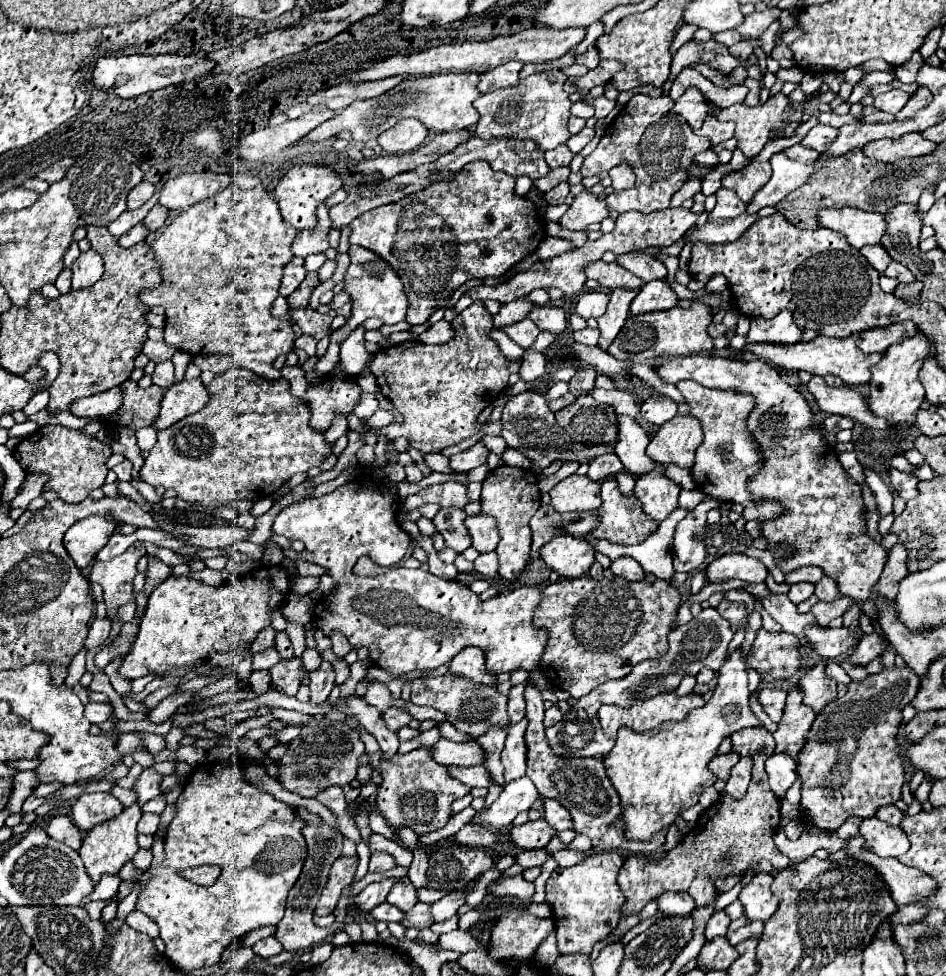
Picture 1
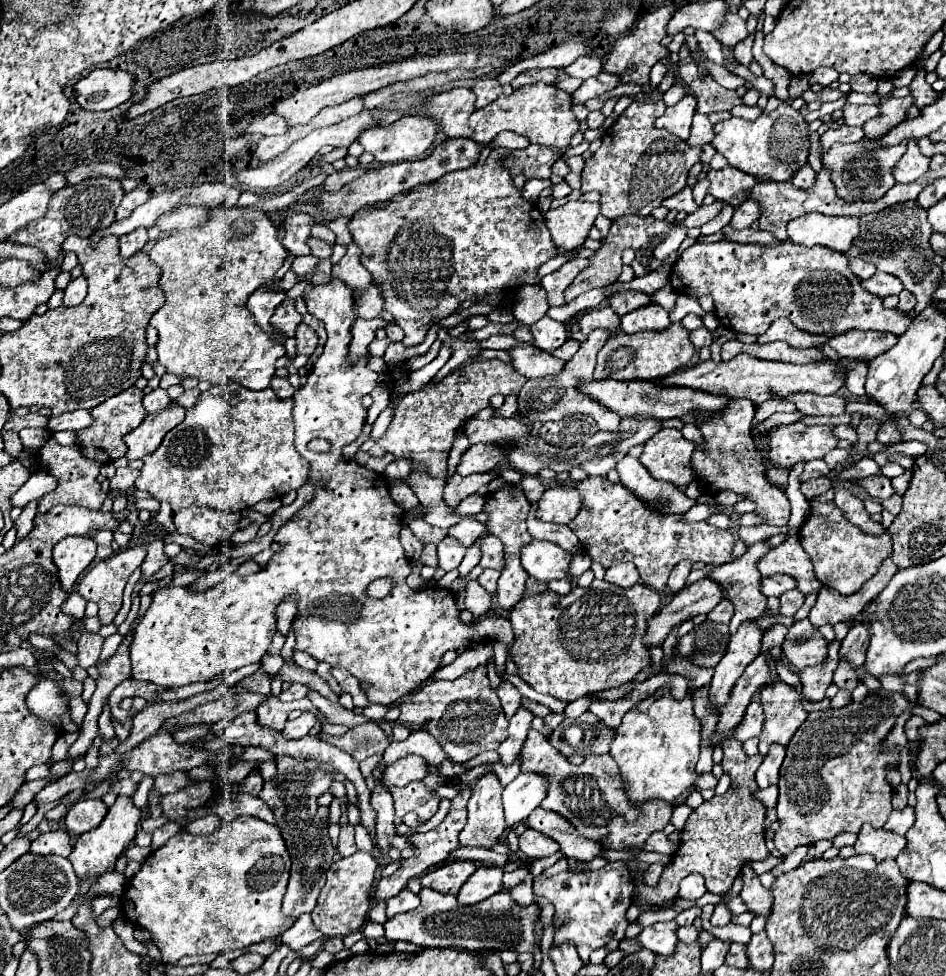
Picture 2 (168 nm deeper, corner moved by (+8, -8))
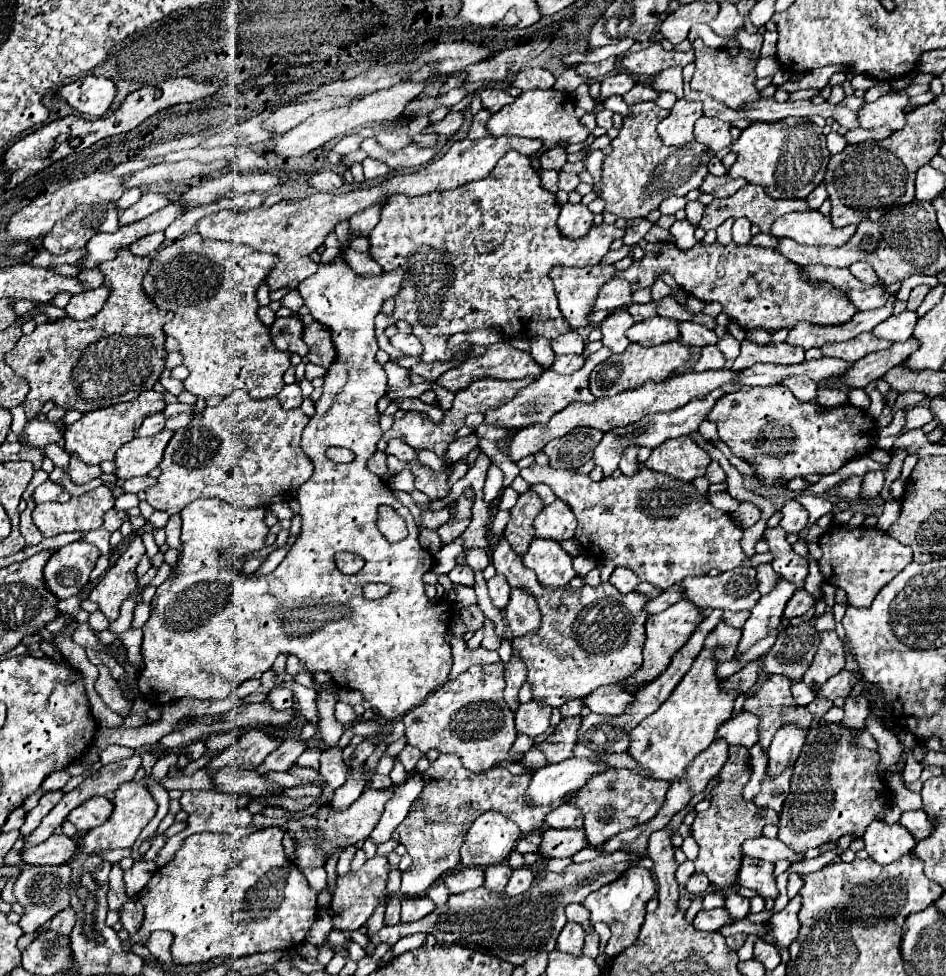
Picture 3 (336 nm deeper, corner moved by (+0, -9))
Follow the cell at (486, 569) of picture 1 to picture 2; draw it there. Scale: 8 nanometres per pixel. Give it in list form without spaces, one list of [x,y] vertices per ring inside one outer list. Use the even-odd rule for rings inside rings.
[[[484,569],[484,573],[478,577],[478,583],[490,593],[494,595],[496,593],[496,581],[500,577],[500,571],[494,571],[494,569]]]

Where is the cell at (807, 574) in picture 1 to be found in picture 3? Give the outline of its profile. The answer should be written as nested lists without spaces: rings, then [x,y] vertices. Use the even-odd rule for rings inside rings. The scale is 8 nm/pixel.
[[[760,564],[756,570],[758,570],[758,574],[756,574],[758,590],[760,590],[762,594],[772,592],[772,588],[780,582],[780,576],[776,576],[776,572],[772,570],[772,566],[770,566],[770,564]]]

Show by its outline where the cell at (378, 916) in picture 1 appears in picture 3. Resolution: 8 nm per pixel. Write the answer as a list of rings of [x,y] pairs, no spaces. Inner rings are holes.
[[[390,898],[386,904],[386,912],[384,912],[384,922],[386,926],[394,926],[400,922],[400,898]]]

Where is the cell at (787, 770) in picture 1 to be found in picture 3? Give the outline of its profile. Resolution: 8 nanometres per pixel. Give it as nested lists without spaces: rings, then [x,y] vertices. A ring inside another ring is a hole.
[[[794,724],[782,726],[776,732],[768,748],[768,774],[770,776],[780,776],[780,772],[784,772],[788,764],[796,762],[796,756],[804,744],[804,738],[806,738],[806,730]]]

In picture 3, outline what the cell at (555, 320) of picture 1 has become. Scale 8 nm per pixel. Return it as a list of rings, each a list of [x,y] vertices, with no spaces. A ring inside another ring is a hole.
[[[574,328],[564,332],[564,336],[558,336],[552,340],[552,350],[556,354],[582,354],[584,352],[584,340],[578,336]]]

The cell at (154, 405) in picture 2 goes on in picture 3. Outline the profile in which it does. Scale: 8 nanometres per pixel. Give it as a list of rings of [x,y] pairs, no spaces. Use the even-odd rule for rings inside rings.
[[[152,412],[152,416],[146,416],[146,418],[144,418],[144,422],[142,422],[142,426],[138,428],[136,436],[152,436],[152,434],[160,432],[160,430],[164,428],[164,424],[166,424],[164,412]]]

